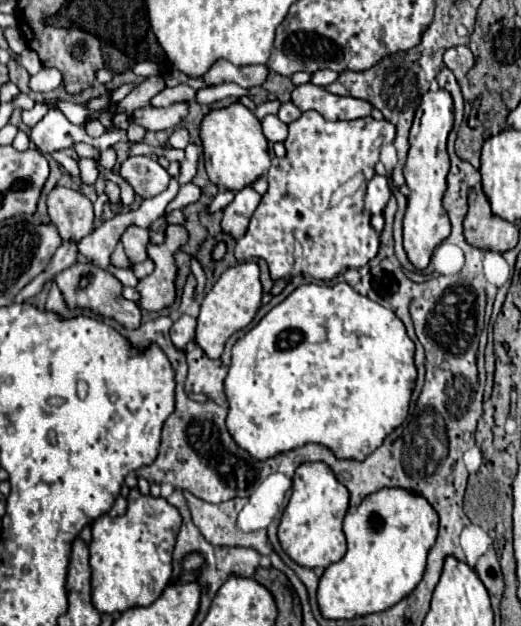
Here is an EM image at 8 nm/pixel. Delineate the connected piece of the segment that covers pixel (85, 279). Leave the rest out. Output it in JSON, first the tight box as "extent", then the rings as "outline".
{"extent":[55,262,141,330],"outline":[[[85,262],[85,264],[73,264],[71,268],[59,272],[55,276],[55,282],[65,298],[65,304],[67,308],[89,308],[91,312],[103,316],[103,318],[113,318],[115,322],[119,322],[123,328],[127,330],[135,330],[139,324],[141,324],[141,308],[131,302],[131,300],[125,300],[121,296],[121,282],[111,276],[107,270],[101,270],[97,268],[93,262]]]}

